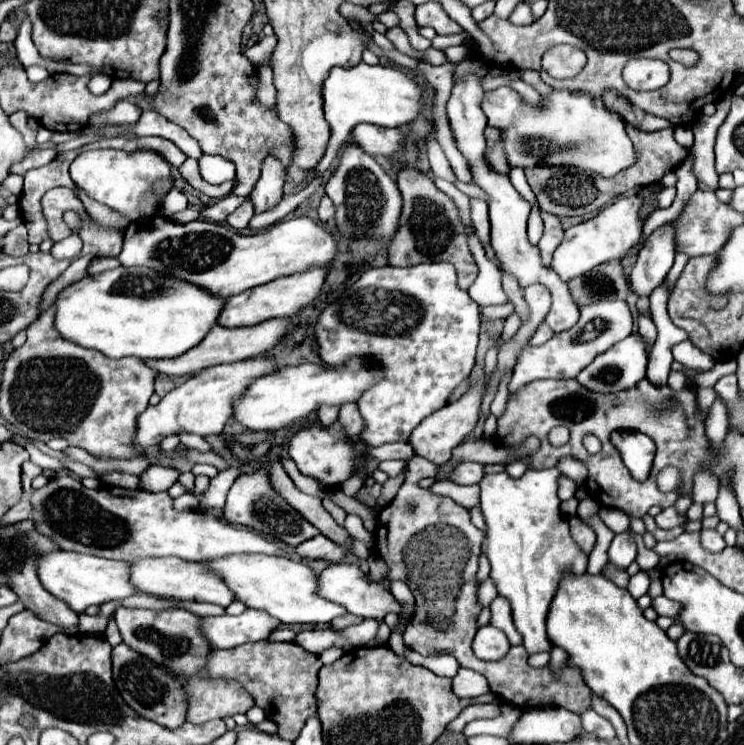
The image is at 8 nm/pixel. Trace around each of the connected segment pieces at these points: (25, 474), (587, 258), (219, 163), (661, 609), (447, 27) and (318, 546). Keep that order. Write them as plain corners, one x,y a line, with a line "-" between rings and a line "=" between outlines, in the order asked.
26,461
26,463
22,465
22,487
24,487
26,491
30,491
30,489
32,489
32,487
30,487
30,481
32,481
36,475
40,475
40,473
42,473
42,469
40,469
38,465
=
664,187
654,201
642,201
636,195
630,197
620,197
616,203
604,207
596,217
574,225
570,229
566,229
562,243
558,245
558,249
554,251
554,259
552,259
552,269
560,275
562,281
572,281
576,277
582,277
584,273
592,271
596,265
610,261
610,259
622,259
628,255
628,251
632,247
636,247
642,241
642,227
646,223
646,217
640,215
640,209
646,205
652,205
656,209
666,209
672,205
676,195
674,187
=
202,155
198,161
200,161
200,175
210,185
234,181
234,165
230,161
214,155
=
656,597
656,599
652,599
652,609
658,613
658,615
668,615
668,617
678,617
678,609
680,609
680,605
676,605
676,601
670,601
670,599
666,599
666,597
=
430,1
416,7
416,23
418,27
432,27
438,35
454,35
463,32
462,27
452,21
442,5
=
316,535
306,543
300,543
296,547
296,555
302,559
324,559
330,563
338,563
344,559
346,551
340,545
334,545
324,535

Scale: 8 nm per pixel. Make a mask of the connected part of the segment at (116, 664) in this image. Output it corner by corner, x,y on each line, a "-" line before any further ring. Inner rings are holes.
124,643
116,645
112,649
112,677
114,683
126,701
128,707
132,707
138,715
158,715
156,721
166,729
178,729
184,723
186,717
186,701
182,687
178,679
174,679
166,669
154,665
150,659
134,653
-
166,715
166,717
164,717

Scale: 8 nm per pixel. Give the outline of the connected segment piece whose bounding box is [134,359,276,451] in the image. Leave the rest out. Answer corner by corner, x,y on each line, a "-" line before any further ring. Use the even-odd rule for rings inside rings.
246,359
230,365
216,365
202,369
198,375
190,377
184,385
172,389
158,405
150,405
138,415
134,445
146,451
148,447
158,445
164,437
174,433
196,433
200,437
220,435
226,421
232,417
232,399
240,397
250,381
256,377
274,371
276,367
266,359

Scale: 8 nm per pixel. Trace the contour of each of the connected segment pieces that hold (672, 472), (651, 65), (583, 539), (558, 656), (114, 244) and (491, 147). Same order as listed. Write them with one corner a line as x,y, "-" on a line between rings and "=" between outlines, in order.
664,469
662,475
658,475
658,487
662,491
672,491
672,489
678,489
680,487
680,475
676,469
=
634,59
624,69
624,81
638,91
654,91
668,83
670,71
662,61
656,59
=
576,515
570,517
570,533
572,533
572,539
576,541
576,545
578,545
580,549
584,549
584,553
590,553
590,551
592,551
594,541
596,541
596,535
594,535
594,531
592,531
586,523
582,523
=
552,647
552,651
550,651
550,667
554,671
558,671
564,665
566,665
566,653
560,647
=
88,219
76,233
84,241
80,255
92,251
96,257
116,257
122,249
122,235
118,231
106,231
98,225
92,225
92,221
=
486,129
486,151
484,151
484,159
486,163
496,171
496,173
508,173
510,167
506,165
506,157
502,153
502,141
500,141
500,133
498,129

